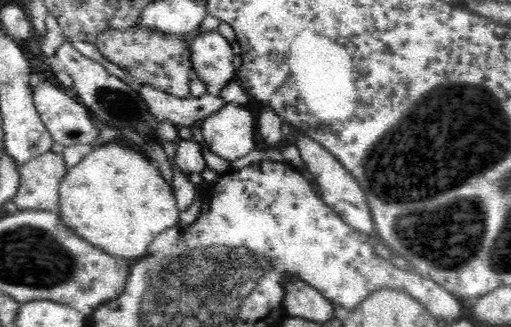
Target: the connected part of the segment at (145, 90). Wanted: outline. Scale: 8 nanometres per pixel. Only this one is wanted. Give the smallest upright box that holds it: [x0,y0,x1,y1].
[139,83,227,129]

